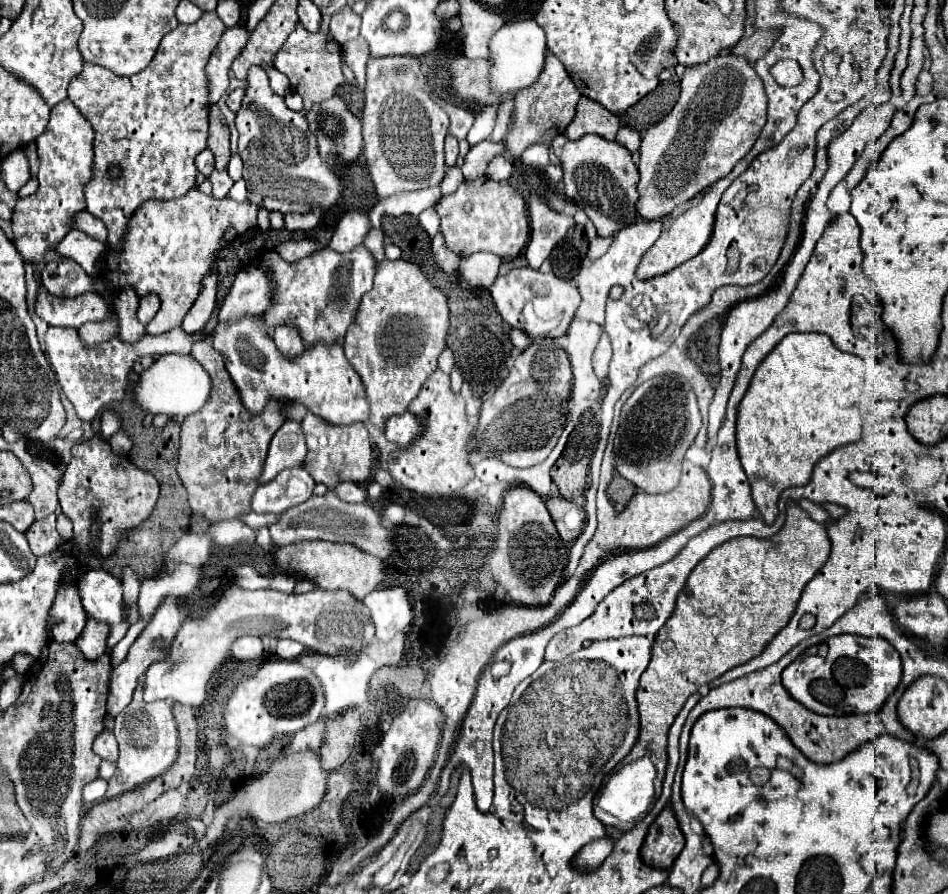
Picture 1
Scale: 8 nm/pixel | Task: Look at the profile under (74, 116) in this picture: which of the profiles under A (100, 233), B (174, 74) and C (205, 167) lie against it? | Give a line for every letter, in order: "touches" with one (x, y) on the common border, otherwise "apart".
A: touches (76, 217)
B: touches (93, 148)
C: apart

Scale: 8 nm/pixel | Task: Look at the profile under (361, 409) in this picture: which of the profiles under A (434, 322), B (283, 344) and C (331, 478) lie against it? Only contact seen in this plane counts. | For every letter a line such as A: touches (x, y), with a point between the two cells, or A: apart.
A: touches (356, 372)
B: touches (284, 353)
C: touches (319, 417)

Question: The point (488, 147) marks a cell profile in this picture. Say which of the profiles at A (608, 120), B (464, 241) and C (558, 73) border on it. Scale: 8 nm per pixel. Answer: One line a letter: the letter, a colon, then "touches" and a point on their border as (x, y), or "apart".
A: apart
B: touches (475, 178)
C: touches (506, 148)

